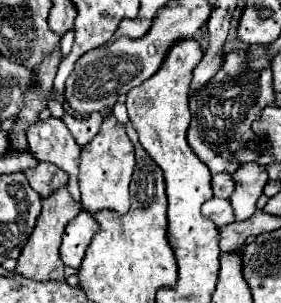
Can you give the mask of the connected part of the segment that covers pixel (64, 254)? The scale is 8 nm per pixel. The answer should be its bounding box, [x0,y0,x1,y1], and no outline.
[61,211,97,269]

